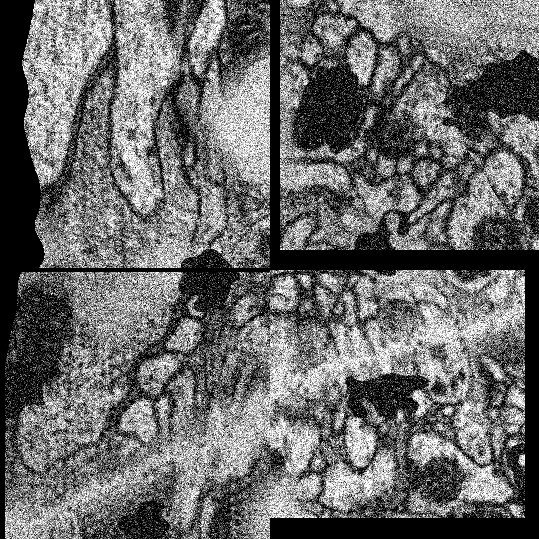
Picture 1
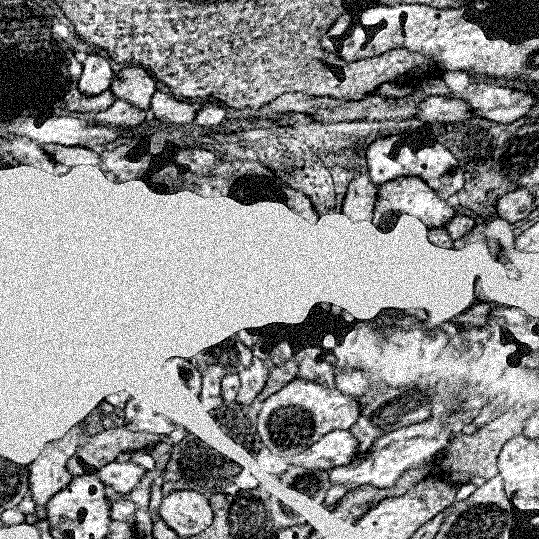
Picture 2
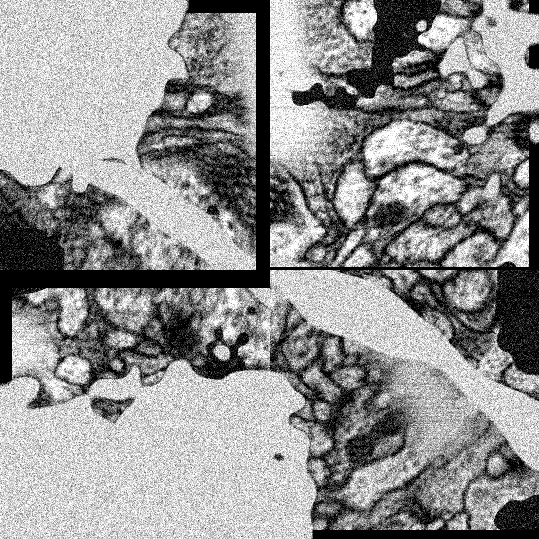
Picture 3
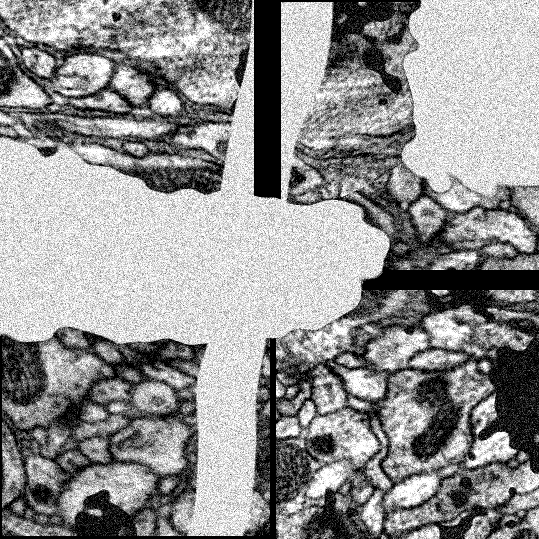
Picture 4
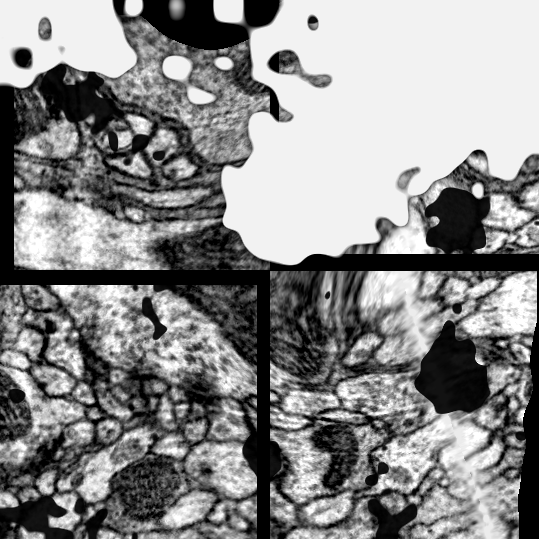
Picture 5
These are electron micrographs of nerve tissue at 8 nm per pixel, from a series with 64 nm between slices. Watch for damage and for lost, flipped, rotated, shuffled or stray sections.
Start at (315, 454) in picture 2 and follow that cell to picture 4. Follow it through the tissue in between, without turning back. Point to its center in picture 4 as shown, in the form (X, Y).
(328, 480)

